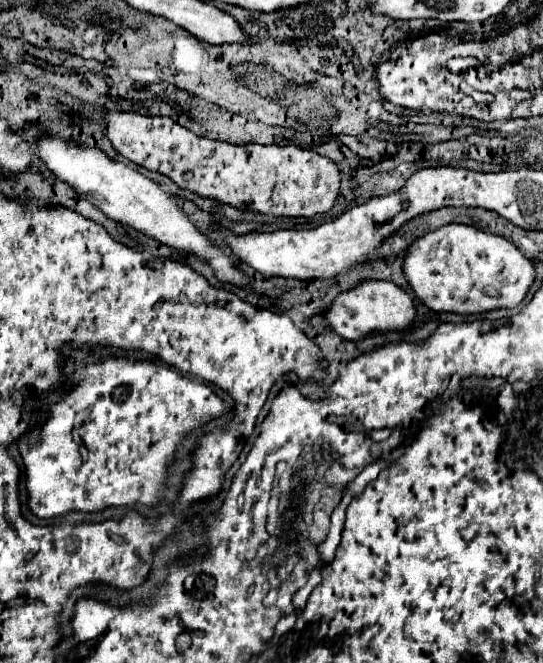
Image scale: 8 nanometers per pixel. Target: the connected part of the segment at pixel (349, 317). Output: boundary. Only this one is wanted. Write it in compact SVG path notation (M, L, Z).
M361 281L353 289L339 293L335 301L323 311L327 325L343 339L357 341L371 331L391 331L405 329L413 323L415 309L413 299L391 281Z

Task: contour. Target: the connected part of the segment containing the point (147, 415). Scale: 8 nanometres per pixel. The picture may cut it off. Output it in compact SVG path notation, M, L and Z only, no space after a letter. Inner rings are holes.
M71 351L79 359L79 369L83 379L63 395L55 407L51 419L45 423L39 441L33 445L23 445L21 455L27 469L29 487L29 507L37 517L57 517L67 511L101 511L109 505L131 505L141 501L145 505L155 505L159 499L159 491L165 481L165 467L173 457L175 447L181 439L195 427L207 423L211 417L219 415L225 405L215 395L215 391L205 385L197 383L167 365L157 365L149 361L137 359L97 359L85 351ZM77 417L83 419L81 423L81 443L87 449L87 455L79 451L77 435ZM159 443L163 451L151 451L151 447Z

